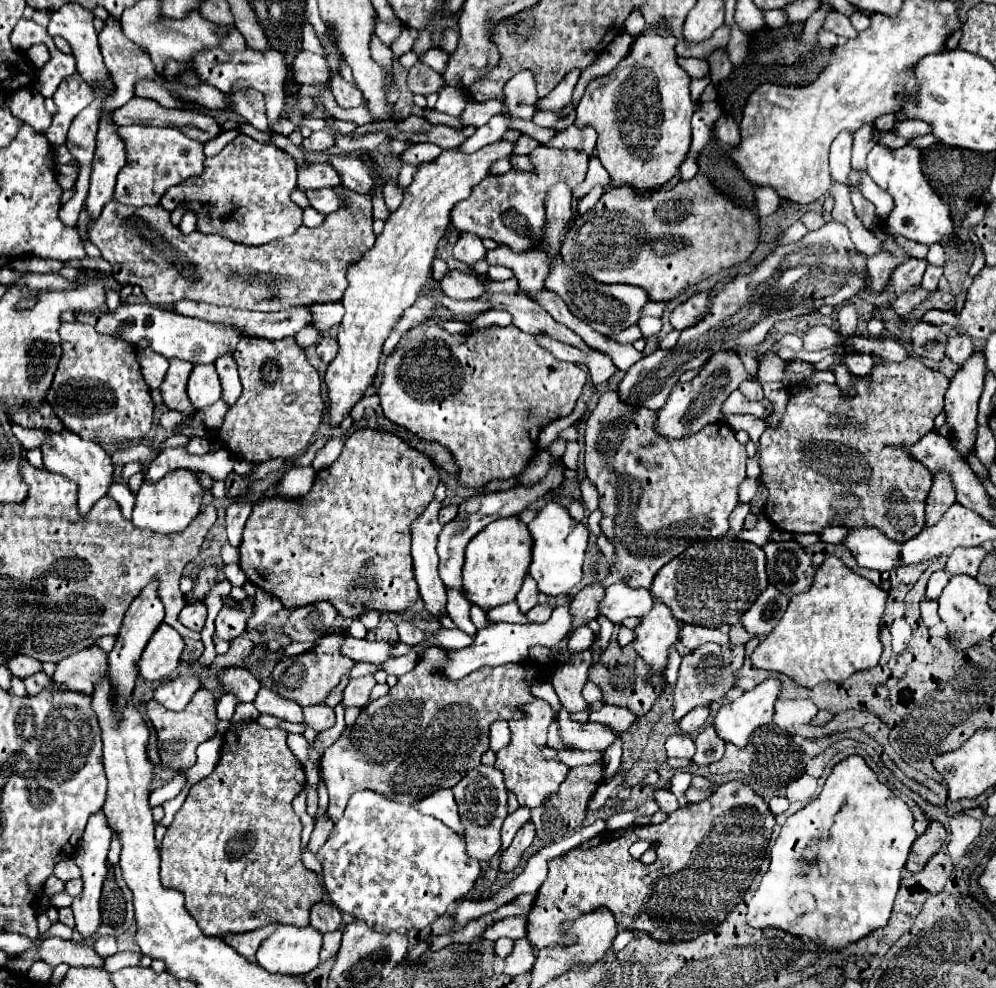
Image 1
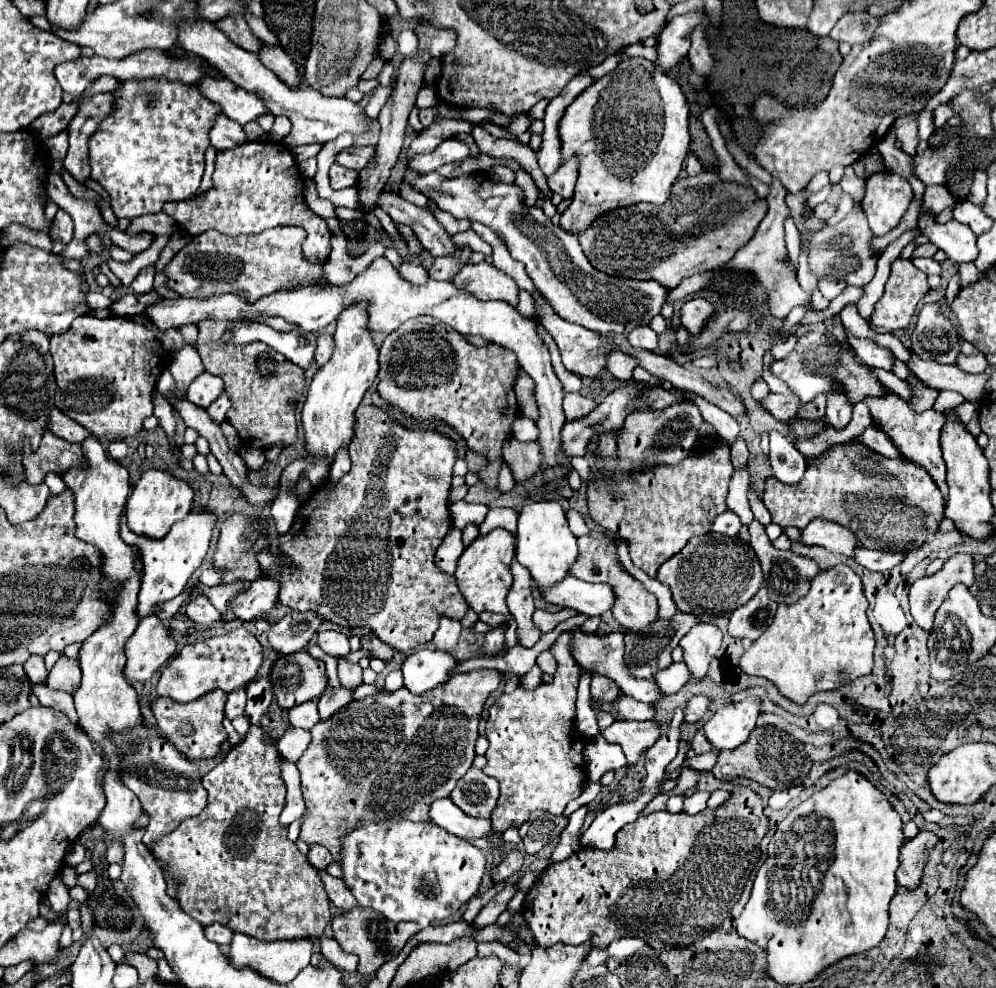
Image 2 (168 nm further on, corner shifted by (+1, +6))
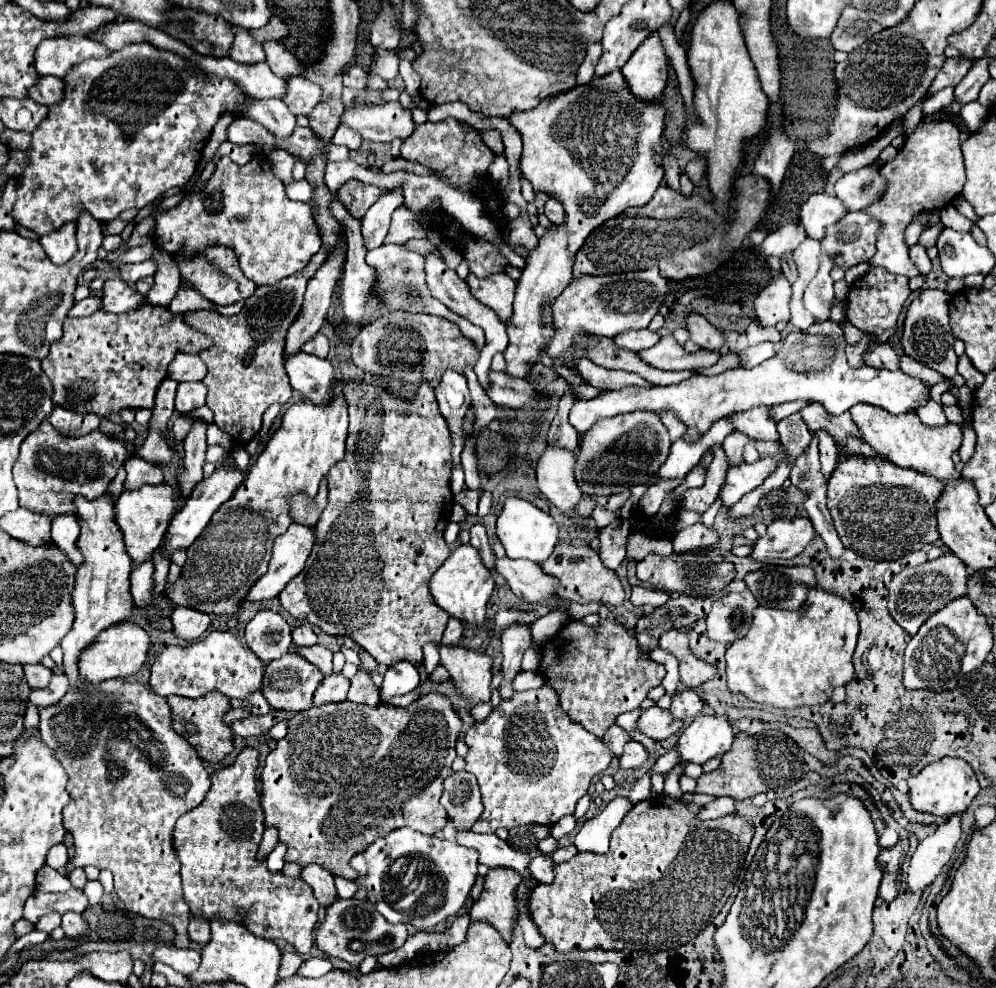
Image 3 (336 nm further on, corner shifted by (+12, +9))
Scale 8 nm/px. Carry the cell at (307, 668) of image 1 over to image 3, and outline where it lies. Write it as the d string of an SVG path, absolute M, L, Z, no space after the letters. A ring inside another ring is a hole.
M288 653L266 665L262 695L266 697L272 709L284 709L290 713L298 713L298 711L312 707L312 697L314 697L316 687L320 685L320 679L324 679L324 675L318 667L314 667L312 663L308 663L304 657L296 653Z

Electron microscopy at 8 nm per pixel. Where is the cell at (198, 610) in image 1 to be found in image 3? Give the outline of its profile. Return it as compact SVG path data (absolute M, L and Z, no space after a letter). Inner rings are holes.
M176 607L172 611L172 633L174 637L182 639L182 641L196 641L198 637L204 635L204 631L208 629L210 625L210 617L200 613L200 611L194 611L194 609L188 609L188 607Z

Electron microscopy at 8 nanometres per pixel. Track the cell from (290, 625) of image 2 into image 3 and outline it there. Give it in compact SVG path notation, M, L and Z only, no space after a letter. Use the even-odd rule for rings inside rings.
M274 611L256 613L256 617L246 625L244 639L254 655L264 663L280 659L292 645L290 625L280 613Z

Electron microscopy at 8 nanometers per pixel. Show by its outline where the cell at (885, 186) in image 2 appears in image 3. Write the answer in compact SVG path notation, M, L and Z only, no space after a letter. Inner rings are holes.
M920 121L916 129L906 137L906 145L900 149L894 161L886 163L880 173L888 179L888 189L884 197L870 205L866 211L880 219L878 251L870 261L872 267L884 267L892 273L904 277L922 275L908 257L908 245L904 241L904 229L912 223L914 215L922 211L934 211L938 205L948 205L954 197L962 193L964 187L964 159L960 149L960 131L952 121Z

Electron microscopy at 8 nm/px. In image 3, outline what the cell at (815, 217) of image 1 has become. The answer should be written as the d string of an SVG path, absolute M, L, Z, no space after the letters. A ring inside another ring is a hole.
M818 193L818 195L812 195L802 205L800 223L804 225L808 237L822 241L826 235L826 229L832 223L838 223L846 213L848 213L848 207L844 207L840 199L828 193Z

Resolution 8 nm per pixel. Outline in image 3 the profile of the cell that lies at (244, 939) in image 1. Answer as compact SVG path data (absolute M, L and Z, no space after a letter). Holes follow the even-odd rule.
M192 917L192 919L190 919L190 925L188 925L188 935L190 935L190 939L196 941L196 943L208 943L208 939L210 939L208 919Z

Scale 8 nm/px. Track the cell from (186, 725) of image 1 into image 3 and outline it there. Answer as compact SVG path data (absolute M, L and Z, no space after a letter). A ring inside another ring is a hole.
M208 693L198 699L188 697L168 697L168 705L174 713L174 729L198 751L198 755L208 763L222 761L234 749L234 733L230 725L224 723L224 715L230 711L230 699L220 693Z

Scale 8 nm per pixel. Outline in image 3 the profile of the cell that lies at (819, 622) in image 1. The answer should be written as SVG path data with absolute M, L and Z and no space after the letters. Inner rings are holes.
M820 587L808 591L806 603L798 611L756 607L754 623L746 633L746 637L738 639L726 649L728 689L732 693L742 693L750 701L768 703L782 709L794 709L802 705L822 705L830 701L832 691L836 687L852 681L854 677L852 653L856 649L856 639L858 639L858 619L854 607L846 599L834 593L826 593Z

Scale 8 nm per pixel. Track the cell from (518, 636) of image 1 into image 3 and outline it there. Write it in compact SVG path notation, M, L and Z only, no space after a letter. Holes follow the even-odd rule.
M400 661L396 663L396 667L388 667L388 671L384 673L384 681L380 685L380 701L382 703L390 703L394 697L406 695L412 689L416 689L420 683L420 671L408 663L408 661Z

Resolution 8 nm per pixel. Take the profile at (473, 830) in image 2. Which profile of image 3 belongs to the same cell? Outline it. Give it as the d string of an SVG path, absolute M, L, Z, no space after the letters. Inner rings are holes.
M472 831L456 833L456 841L464 847L476 849L482 857L482 865L486 865L488 869L506 867L506 869L514 869L522 875L528 871L530 855L512 849L506 841L502 841L494 833L490 833L490 835L478 835L478 833L472 833Z

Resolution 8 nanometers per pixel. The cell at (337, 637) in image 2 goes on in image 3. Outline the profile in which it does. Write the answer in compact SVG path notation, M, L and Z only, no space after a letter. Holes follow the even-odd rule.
M300 625L300 627L294 627L292 629L292 643L298 645L298 647L310 647L318 641L316 633L310 629L310 625Z

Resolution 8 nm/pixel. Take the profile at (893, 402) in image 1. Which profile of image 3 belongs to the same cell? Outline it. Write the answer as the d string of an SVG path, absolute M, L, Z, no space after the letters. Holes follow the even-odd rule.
M854 455L836 467L828 481L828 511L844 547L866 559L894 561L938 541L936 501L944 487L944 481L912 469L900 469L886 459Z

